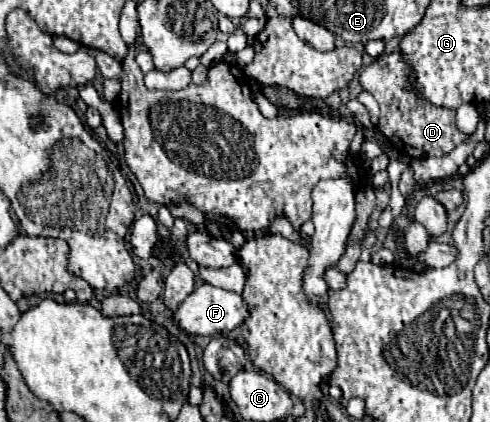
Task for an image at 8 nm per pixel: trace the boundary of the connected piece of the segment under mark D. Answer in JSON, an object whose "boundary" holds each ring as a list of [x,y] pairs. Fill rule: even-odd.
{"boundary":[[[393,52],[389,56],[379,56],[369,66],[361,70],[359,84],[365,92],[373,94],[375,100],[381,106],[379,116],[379,130],[397,146],[401,154],[409,154],[411,158],[417,156],[443,156],[449,154],[455,146],[467,140],[465,134],[461,134],[455,126],[455,110],[449,108],[437,108],[429,104],[427,100],[419,98],[417,94],[409,92],[405,86],[411,80],[411,70],[403,62],[399,52]]]}

